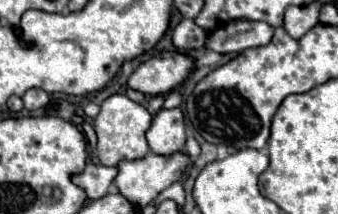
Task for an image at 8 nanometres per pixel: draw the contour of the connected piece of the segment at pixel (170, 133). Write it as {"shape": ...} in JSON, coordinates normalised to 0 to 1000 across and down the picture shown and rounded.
{"shape":[[[476,509],[435,612],[435,668],[453,715],[500,724],[547,687],[547,575],[536,509]]]}

